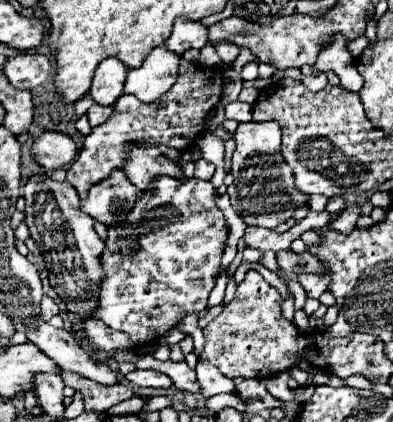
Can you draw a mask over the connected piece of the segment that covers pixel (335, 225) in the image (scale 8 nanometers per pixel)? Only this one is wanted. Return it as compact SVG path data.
M357 204L347 206L347 208L331 222L331 228L337 230L337 232L341 232L341 234L351 234L353 228L355 228L355 224L357 224L357 218L359 218L359 208L357 208Z

